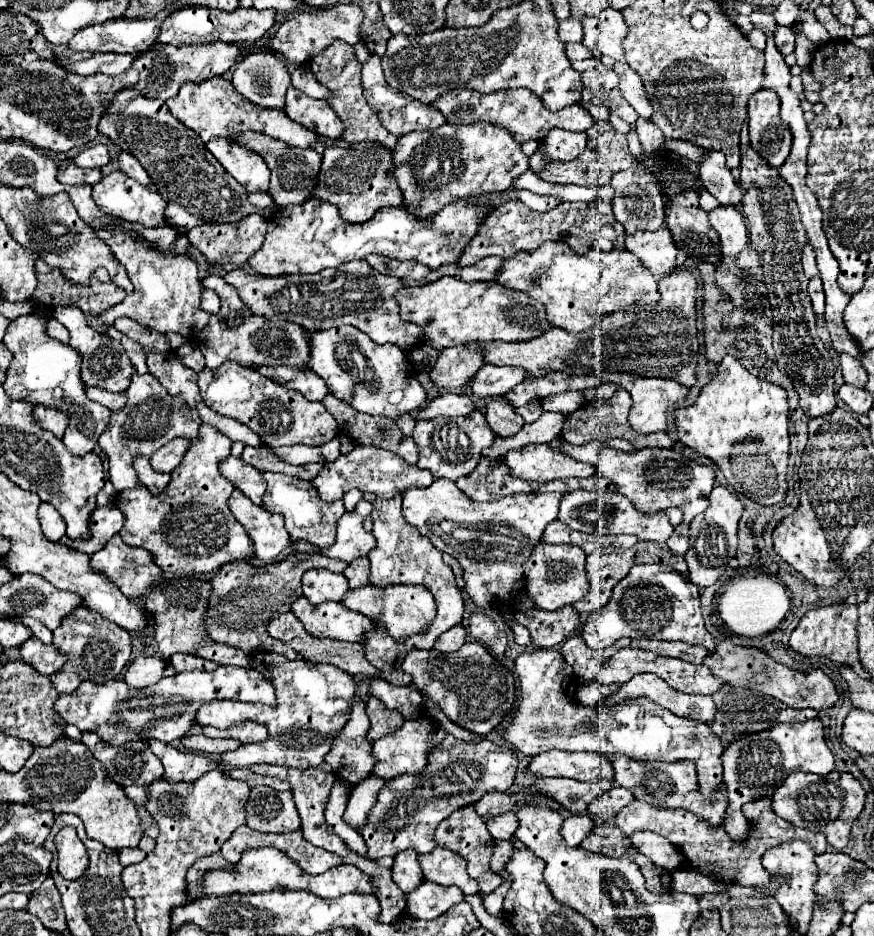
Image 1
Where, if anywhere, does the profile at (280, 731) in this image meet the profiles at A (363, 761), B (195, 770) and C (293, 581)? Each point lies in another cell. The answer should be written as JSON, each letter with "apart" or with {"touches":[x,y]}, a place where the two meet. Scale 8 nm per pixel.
{"A":{"touches":[341,728]},"B":{"touches":[220,763]},"C":{"touches":[277,653]}}

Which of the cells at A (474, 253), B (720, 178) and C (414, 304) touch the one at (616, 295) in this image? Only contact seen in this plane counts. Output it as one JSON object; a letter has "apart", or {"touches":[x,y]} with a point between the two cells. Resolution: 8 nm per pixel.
{"A":{"touches":[550,240]},"B":"apart","C":{"touches":[527,295]}}

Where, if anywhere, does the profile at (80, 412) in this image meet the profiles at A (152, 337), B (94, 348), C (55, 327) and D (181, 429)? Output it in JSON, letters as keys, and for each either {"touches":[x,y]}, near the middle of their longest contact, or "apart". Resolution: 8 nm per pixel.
{"A":"apart","B":{"touches":[80,363]},"C":{"touches":[51,336]},"D":{"touches":[104,429]}}

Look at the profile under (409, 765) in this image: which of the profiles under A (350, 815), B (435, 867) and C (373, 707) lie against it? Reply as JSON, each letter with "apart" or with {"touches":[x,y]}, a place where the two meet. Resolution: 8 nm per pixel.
{"A":{"touches":[378,777]},"B":"apart","C":{"touches":[388,733]}}

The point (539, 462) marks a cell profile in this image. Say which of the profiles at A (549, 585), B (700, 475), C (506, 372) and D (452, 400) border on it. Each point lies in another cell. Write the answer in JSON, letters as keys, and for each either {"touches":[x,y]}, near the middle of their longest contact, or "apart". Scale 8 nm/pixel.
{"A":"apart","B":{"touches":[580,460]},"C":"apart","D":"apart"}

